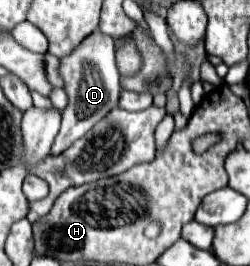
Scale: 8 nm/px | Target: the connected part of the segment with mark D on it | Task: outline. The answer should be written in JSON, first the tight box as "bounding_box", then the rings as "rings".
{"bounding_box":[50,32,120,156],"rings":[[[102,32],[90,34],[74,54],[60,60],[60,74],[66,82],[66,92],[70,98],[68,108],[62,112],[62,128],[52,144],[50,154],[58,156],[66,148],[70,148],[78,138],[82,138],[88,130],[96,126],[112,108],[118,106],[120,100],[120,76],[114,62],[114,40]]]}

